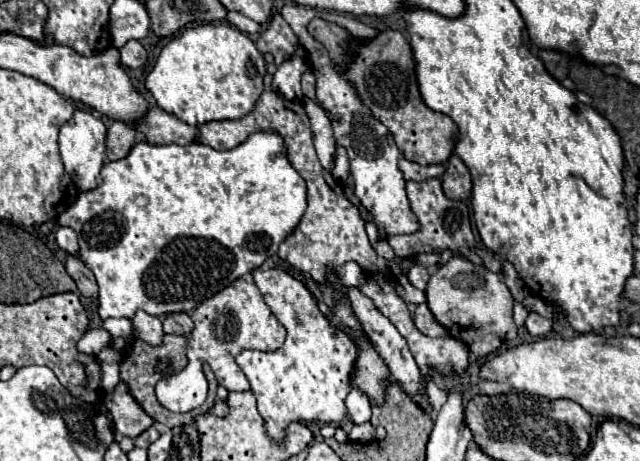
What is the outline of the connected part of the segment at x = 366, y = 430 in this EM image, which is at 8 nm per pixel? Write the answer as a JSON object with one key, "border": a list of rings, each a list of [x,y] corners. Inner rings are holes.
{"border":[[[371,423],[353,425],[353,429],[349,433],[349,439],[357,441],[357,443],[371,443],[375,439],[375,427]]]}

